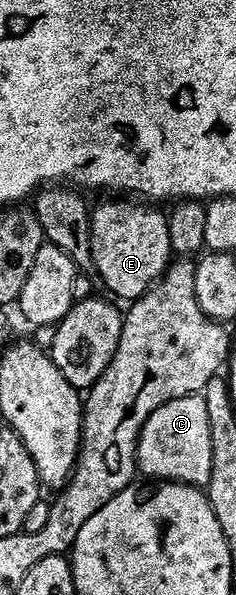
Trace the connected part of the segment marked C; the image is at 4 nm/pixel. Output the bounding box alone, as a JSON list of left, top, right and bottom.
[135,393,211,487]

